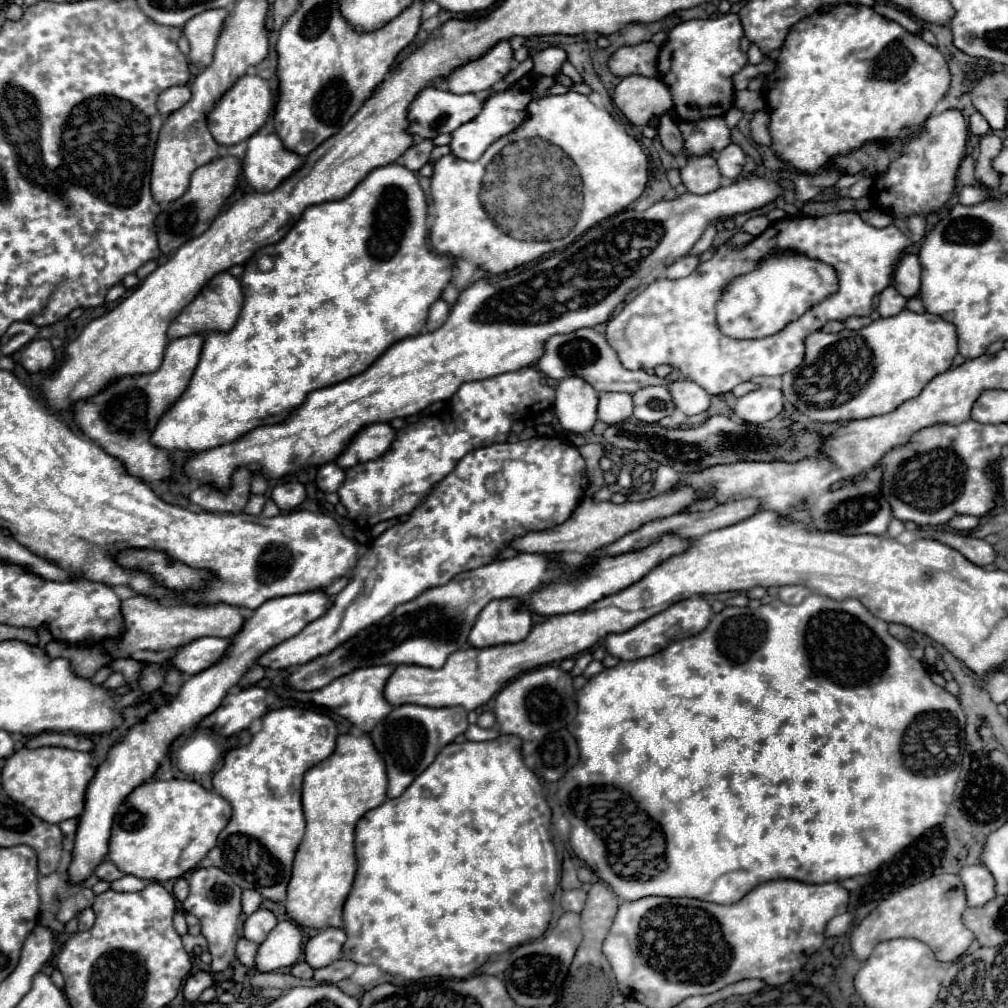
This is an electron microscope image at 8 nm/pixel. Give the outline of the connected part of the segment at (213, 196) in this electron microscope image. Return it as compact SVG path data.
M223 156L223 158L217 158L217 160L197 168L191 174L191 184L189 184L187 192L181 198L167 204L163 208L163 212L157 216L157 220L155 220L155 232L157 232L159 250L165 256L169 256L173 250L181 248L189 240L201 236L201 232L205 232L209 228L209 224L213 222L213 218L219 214L221 206L225 204L225 200L233 192L233 188L237 184L239 170L241 170L239 158Z

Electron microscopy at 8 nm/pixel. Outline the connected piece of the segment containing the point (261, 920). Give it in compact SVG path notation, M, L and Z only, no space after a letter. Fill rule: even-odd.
M259 908L245 920L245 938L261 944L275 926L277 926L277 918L273 916L273 912Z

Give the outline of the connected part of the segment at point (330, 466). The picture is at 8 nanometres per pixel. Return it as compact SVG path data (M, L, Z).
M327 462L319 466L315 482L323 492L337 492L337 488L341 486L341 480L345 480L345 472L335 462Z

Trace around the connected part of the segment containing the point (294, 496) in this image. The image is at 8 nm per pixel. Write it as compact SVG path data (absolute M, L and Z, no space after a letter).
M283 482L283 484L275 486L271 492L271 500L283 512L295 510L305 500L305 496L307 496L307 492L301 482Z

